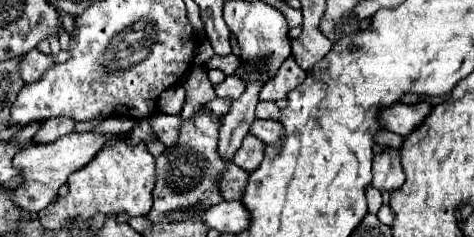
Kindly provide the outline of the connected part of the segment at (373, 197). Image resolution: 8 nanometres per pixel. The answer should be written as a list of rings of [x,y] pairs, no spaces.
[[[368,186],[366,190],[366,198],[368,198],[368,212],[370,214],[378,214],[380,206],[382,206],[382,196],[374,186]]]

